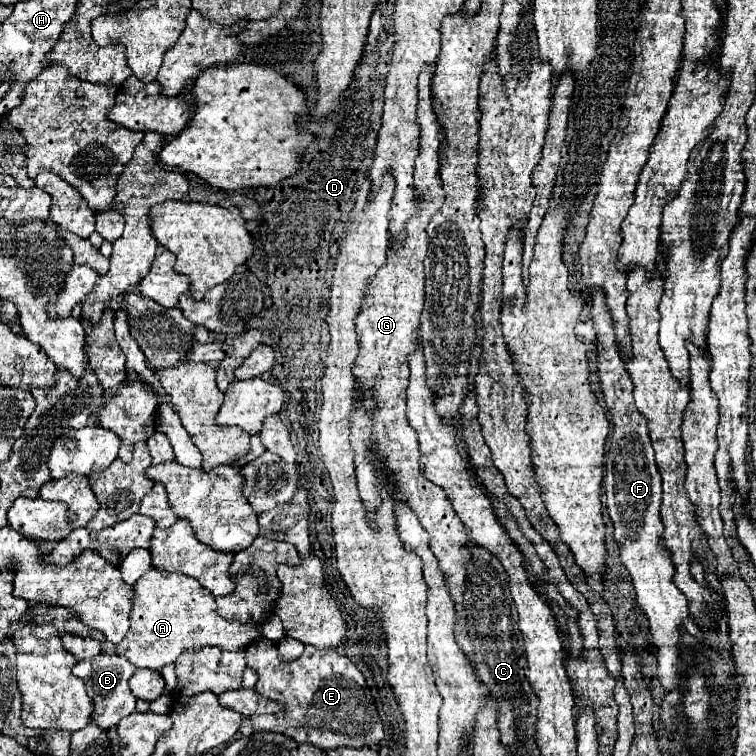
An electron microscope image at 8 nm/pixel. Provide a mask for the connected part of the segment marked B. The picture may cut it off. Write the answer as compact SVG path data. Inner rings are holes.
M98 653L92 659L84 659L78 661L72 669L72 673L76 677L80 677L86 685L88 695L92 697L92 701L96 703L96 709L92 713L92 717L96 719L96 723L102 729L110 729L112 725L116 725L122 717L134 713L134 705L136 705L136 697L132 695L130 687L128 687L128 679L134 675L136 667L132 667L132 663L128 663L128 659L122 659L120 655L104 655Z

